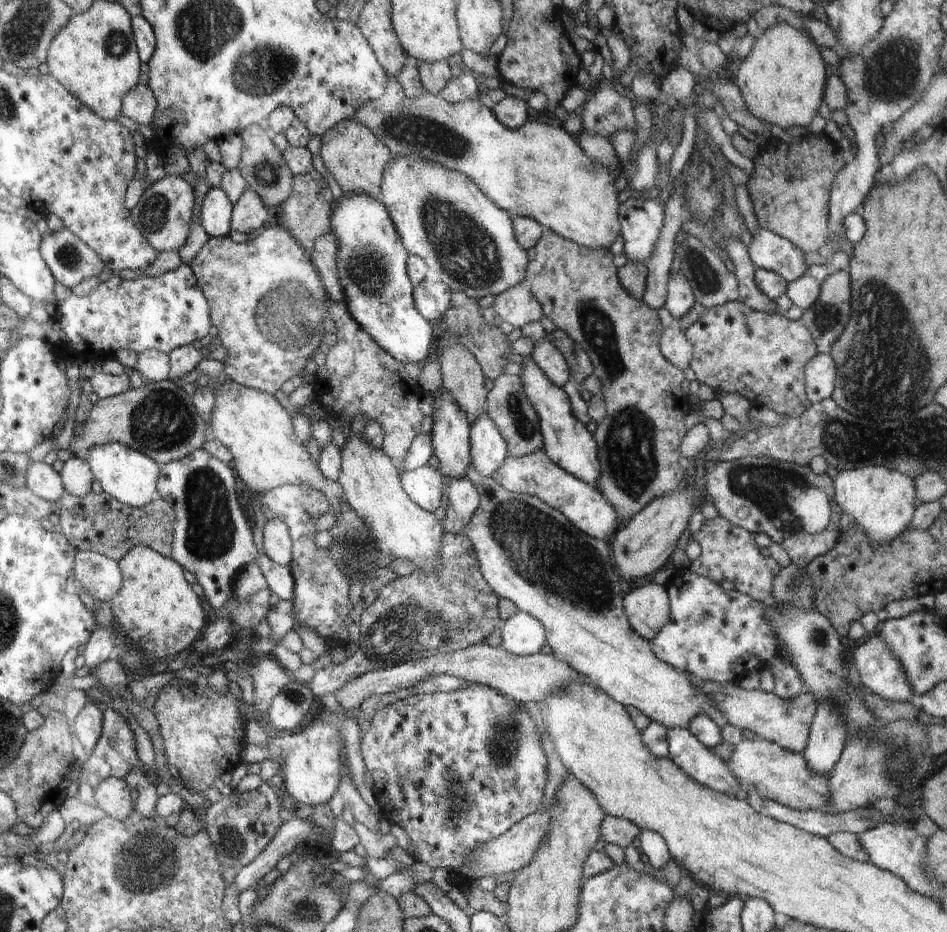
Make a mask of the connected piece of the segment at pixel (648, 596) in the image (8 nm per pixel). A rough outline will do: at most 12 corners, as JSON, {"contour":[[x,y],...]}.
{"contour":[[665,586],[624,592],[632,630],[649,641],[670,618]]}

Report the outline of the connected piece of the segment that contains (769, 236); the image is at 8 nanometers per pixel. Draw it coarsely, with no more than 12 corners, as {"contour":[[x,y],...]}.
{"contour":[[761,228],[747,251],[788,283],[806,275],[805,252]]}

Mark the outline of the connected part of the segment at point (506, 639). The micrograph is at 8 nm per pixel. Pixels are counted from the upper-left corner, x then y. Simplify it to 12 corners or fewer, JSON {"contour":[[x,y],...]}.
{"contour":[[516,611],[501,624],[503,649],[536,654],[547,644],[531,614]]}

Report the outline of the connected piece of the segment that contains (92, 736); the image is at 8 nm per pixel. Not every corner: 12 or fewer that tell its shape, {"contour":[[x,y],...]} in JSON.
{"contour":[[89,700],[73,727],[89,753],[102,734],[104,706]]}

